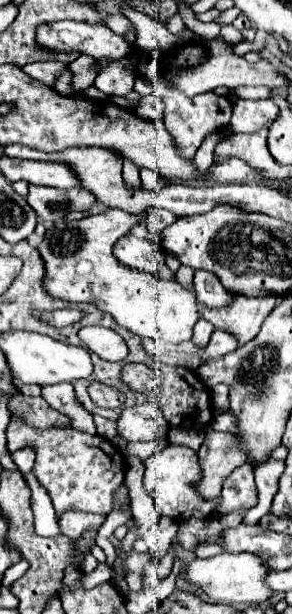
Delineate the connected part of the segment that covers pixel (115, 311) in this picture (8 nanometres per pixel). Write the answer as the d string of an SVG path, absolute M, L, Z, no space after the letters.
M110 208L96 216L64 222L64 228L50 228L44 240L38 244L38 252L46 268L44 290L50 298L90 302L102 312L110 314L120 326L142 338L162 338L174 344L190 340L194 324L200 316L196 310L194 292L182 288L178 282L158 276L146 278L146 272L124 266L112 252L116 240L128 234L136 222L136 216Z

